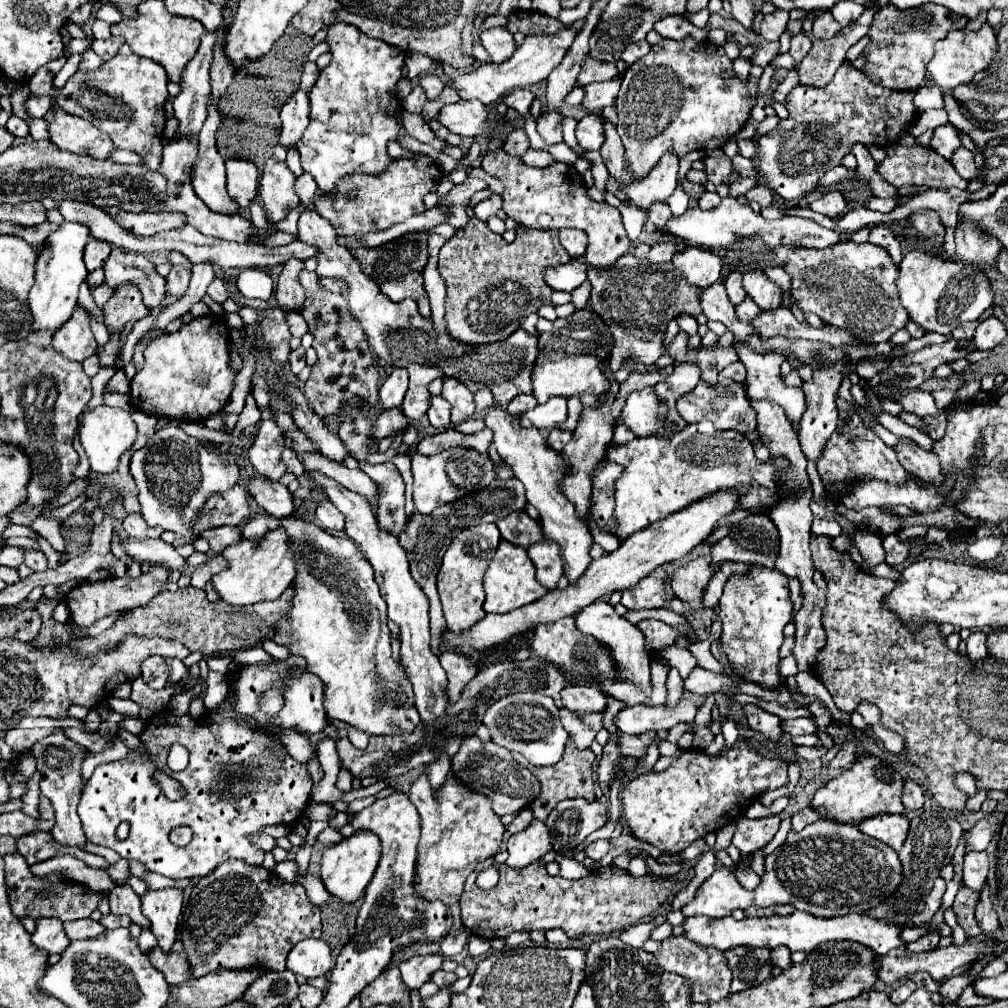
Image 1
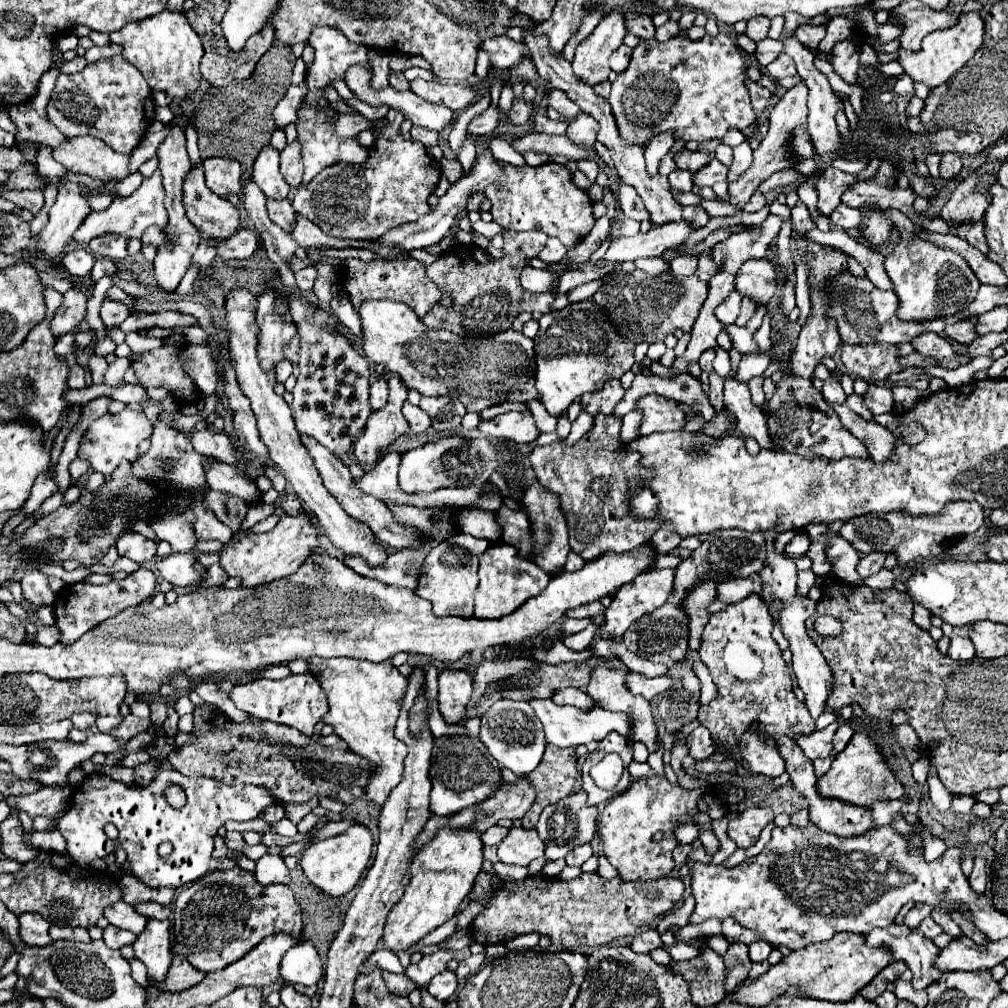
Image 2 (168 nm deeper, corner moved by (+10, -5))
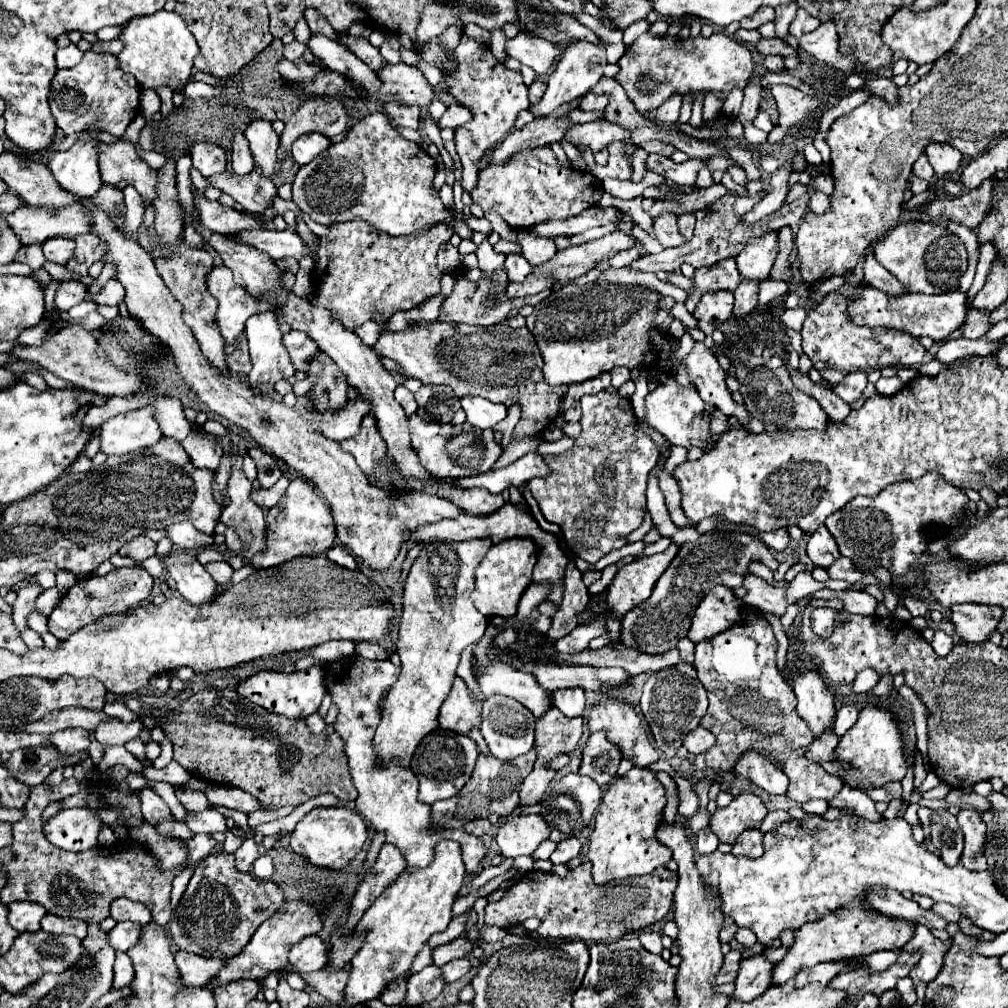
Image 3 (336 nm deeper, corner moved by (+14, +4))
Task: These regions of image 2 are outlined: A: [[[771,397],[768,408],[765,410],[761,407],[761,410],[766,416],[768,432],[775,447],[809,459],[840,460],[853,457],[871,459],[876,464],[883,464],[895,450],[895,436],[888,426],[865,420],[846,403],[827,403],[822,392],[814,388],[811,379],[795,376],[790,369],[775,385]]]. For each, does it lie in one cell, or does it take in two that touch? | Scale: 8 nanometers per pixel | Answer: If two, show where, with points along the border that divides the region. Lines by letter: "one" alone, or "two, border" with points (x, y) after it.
A: two, border (828, 403), (839, 421), (866, 448), (869, 458)

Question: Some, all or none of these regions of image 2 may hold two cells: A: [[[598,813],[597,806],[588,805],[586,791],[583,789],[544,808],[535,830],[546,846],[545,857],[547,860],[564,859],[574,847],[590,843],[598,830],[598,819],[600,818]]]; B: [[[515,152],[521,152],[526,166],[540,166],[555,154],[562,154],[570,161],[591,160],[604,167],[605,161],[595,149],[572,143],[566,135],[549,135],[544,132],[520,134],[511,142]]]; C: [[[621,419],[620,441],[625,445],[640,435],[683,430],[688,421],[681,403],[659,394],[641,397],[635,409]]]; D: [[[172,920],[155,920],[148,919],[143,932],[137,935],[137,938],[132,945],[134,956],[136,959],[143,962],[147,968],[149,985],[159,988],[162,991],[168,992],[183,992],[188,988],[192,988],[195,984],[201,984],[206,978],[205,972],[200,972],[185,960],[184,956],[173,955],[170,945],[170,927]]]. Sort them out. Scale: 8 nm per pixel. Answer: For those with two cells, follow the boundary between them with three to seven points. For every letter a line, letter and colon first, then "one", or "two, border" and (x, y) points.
A: one
B: two, border (522, 154), (530, 150), (550, 156)
C: two, border (634, 410), (640, 412), (640, 425), (638, 429), (640, 434)
D: two, border (173, 955), (165, 977), (159, 982), (150, 980)

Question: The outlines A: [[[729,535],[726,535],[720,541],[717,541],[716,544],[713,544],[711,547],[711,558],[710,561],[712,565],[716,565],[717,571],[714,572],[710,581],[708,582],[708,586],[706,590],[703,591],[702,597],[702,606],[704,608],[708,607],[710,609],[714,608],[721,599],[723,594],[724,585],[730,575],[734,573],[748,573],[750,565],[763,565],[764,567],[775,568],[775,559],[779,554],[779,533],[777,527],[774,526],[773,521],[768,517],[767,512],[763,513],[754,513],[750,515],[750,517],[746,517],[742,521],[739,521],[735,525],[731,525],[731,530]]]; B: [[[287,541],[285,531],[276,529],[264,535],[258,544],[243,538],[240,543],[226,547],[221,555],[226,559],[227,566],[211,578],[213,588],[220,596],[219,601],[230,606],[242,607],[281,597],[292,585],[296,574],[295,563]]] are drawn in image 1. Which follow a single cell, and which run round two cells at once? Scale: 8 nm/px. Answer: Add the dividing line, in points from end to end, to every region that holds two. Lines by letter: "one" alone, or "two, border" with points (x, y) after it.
A: two, border (717, 565), (722, 561), (740, 561), (749, 565)
B: one

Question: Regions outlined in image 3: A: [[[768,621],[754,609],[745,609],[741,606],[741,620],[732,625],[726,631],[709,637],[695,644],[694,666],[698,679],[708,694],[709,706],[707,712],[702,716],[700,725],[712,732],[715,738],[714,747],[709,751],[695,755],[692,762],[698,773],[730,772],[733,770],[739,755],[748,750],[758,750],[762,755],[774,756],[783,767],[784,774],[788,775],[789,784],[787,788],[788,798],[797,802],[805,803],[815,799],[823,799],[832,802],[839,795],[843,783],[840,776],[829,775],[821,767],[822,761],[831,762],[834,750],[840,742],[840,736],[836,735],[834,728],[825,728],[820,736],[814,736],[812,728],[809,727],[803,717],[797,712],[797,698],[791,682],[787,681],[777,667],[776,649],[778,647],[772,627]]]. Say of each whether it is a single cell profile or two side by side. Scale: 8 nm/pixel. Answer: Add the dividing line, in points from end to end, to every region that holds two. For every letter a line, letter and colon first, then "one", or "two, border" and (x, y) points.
A: two, border (815, 736), (806, 747), (804, 753), (808, 758), (819, 764)

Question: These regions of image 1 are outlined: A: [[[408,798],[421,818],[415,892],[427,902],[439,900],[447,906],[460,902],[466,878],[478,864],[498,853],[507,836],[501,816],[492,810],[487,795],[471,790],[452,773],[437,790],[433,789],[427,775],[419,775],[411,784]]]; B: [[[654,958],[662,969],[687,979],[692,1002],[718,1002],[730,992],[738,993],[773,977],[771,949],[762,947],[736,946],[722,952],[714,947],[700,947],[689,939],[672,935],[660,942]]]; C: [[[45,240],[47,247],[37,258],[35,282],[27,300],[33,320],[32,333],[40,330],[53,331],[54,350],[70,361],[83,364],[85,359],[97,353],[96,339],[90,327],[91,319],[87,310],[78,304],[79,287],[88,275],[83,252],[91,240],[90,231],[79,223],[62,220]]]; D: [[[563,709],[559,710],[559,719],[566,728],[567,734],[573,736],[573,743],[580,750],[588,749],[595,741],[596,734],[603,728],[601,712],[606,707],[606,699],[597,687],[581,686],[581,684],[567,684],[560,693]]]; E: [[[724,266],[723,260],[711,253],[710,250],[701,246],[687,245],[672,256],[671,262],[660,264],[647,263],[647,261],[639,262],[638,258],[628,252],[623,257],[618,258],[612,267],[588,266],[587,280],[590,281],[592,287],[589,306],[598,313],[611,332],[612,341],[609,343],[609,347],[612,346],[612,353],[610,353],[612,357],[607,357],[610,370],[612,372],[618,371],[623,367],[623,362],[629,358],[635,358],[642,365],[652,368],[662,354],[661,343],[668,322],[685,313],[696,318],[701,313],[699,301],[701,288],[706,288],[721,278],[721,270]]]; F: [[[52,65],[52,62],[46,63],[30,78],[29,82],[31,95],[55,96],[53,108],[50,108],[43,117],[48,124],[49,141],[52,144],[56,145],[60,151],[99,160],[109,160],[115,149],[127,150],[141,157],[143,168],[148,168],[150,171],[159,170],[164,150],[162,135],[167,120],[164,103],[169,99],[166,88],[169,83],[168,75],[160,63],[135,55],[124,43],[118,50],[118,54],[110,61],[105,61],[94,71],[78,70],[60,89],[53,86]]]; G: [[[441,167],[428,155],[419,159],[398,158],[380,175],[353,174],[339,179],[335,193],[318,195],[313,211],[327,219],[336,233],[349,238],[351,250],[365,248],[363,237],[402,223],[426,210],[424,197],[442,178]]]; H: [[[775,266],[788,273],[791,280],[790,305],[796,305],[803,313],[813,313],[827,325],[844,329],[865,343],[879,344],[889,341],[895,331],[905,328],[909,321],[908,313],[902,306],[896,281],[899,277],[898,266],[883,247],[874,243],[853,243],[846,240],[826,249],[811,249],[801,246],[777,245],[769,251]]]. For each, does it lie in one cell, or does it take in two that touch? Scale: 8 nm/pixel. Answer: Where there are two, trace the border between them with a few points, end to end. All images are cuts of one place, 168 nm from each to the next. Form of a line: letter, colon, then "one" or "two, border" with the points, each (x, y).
A: one
B: two, border (723, 952), (731, 973), (731, 991)
C: two, border (79, 305), (73, 310), (69, 318), (53, 332)
D: two, border (563, 708), (568, 707), (579, 716), (589, 713), (600, 713)
E: two, border (671, 262), (690, 284), (701, 287)
F: two, border (53, 106), (59, 106), (67, 113), (92, 122), (111, 139), (115, 148)
G: one
H: one

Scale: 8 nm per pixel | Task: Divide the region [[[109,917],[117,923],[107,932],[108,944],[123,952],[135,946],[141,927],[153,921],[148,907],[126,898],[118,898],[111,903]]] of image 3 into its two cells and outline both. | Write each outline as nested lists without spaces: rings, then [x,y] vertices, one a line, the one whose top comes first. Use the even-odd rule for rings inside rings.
[[[118,898],[111,903],[109,917],[116,922],[131,921],[143,925],[152,920],[151,911],[143,903]]]
[[[131,921],[117,922],[116,926],[107,932],[109,946],[119,951],[128,951],[139,939],[140,930],[143,925]]]

